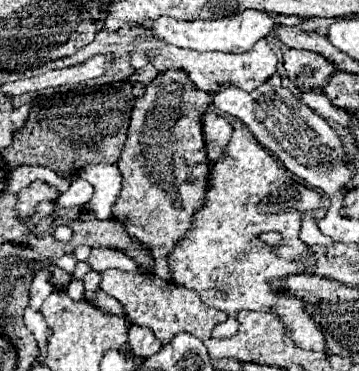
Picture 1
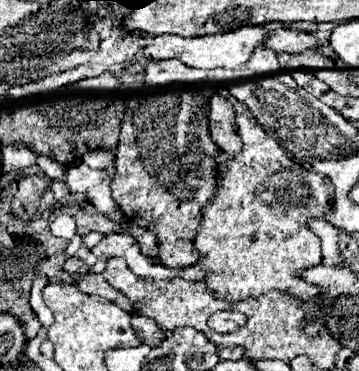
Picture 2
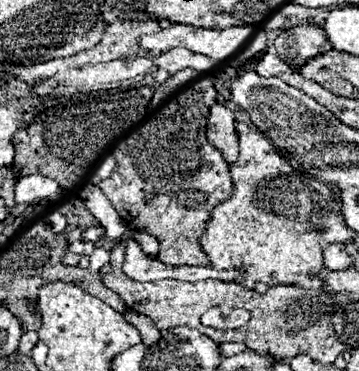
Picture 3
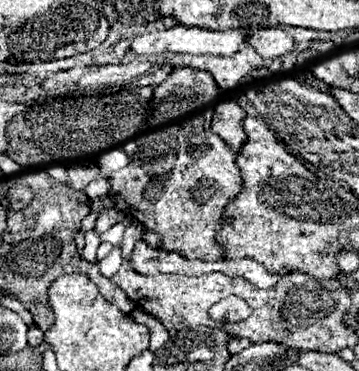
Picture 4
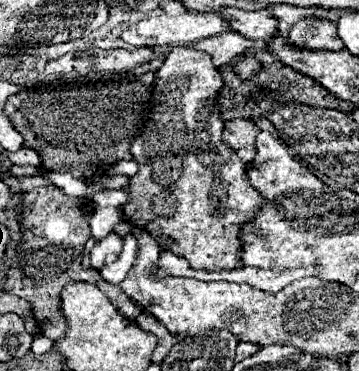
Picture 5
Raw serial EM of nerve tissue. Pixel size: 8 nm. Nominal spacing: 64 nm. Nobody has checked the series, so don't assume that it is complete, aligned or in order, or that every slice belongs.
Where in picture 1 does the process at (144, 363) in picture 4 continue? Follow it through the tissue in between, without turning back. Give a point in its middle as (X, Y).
(112, 368)

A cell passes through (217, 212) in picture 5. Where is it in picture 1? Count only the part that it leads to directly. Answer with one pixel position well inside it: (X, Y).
(163, 168)

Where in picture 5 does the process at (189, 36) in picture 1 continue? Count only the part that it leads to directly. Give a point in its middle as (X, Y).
(161, 30)

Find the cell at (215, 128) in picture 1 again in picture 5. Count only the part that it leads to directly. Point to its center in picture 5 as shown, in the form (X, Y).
(239, 135)

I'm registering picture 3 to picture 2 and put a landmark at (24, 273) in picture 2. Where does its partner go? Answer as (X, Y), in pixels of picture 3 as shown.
(15, 271)

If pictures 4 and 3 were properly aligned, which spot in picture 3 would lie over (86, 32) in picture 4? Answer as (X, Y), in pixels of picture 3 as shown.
(86, 26)

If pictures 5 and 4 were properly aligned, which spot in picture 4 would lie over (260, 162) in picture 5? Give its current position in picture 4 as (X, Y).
(254, 149)

